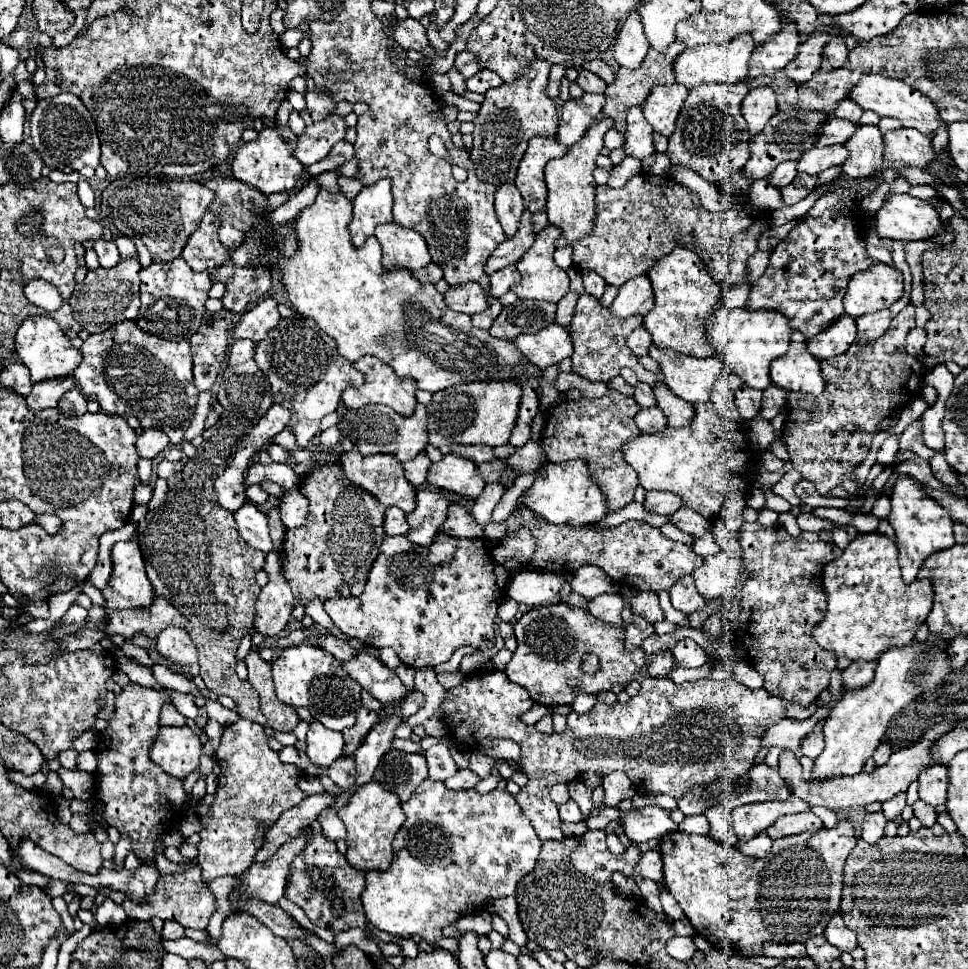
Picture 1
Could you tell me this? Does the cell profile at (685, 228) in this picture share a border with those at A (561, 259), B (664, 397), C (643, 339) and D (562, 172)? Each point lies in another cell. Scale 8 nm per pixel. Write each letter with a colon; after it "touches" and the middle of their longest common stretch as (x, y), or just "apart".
A: touches (572, 256)
B: apart
C: apart
D: touches (595, 217)

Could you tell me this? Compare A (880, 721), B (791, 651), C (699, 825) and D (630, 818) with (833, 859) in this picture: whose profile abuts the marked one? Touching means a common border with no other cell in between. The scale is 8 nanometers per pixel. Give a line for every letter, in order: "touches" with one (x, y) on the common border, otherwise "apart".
A: apart
B: apart
C: touches (693, 833)
D: touches (670, 833)

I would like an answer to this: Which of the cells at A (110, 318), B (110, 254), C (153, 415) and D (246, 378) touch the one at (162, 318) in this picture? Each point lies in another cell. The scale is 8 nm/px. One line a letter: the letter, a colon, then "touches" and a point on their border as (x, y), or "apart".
A: touches (139, 293)
B: apart
C: touches (157, 336)
D: apart

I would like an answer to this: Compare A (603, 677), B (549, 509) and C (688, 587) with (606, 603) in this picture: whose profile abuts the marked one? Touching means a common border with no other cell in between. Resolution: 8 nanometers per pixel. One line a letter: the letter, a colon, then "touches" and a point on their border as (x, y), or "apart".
A: touches (605, 621)
B: apart
C: apart

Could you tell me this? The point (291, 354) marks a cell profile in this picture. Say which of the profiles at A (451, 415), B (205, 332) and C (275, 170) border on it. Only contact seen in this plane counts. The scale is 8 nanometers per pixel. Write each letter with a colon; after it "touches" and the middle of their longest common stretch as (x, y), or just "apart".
A: apart
B: apart
C: apart

